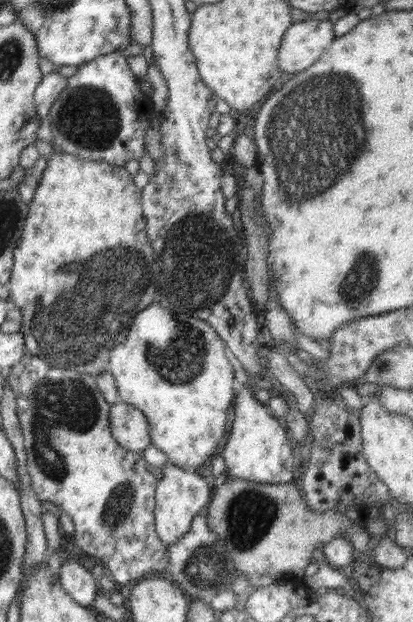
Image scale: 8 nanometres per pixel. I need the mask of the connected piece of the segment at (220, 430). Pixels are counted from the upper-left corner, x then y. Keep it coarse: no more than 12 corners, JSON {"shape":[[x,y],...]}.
{"shape":[[152,304],[110,352],[169,464],[224,446],[237,387],[206,321]]}

